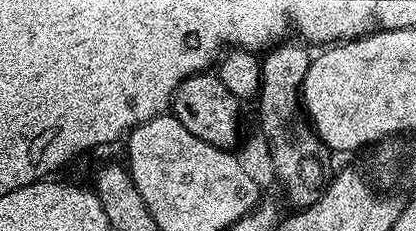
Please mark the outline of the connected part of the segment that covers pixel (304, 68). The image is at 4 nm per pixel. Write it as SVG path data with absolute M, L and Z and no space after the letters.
M280 42L267 49L260 60L260 128L268 143L268 156L272 159L272 172L277 182L284 187L289 202L296 204L292 206L302 209L318 199L326 187L324 171L328 168L330 152L313 132L302 111L302 89L312 56L303 43L288 43Z

